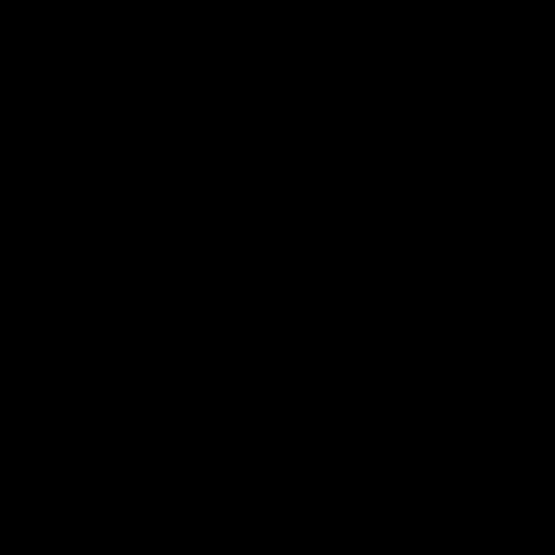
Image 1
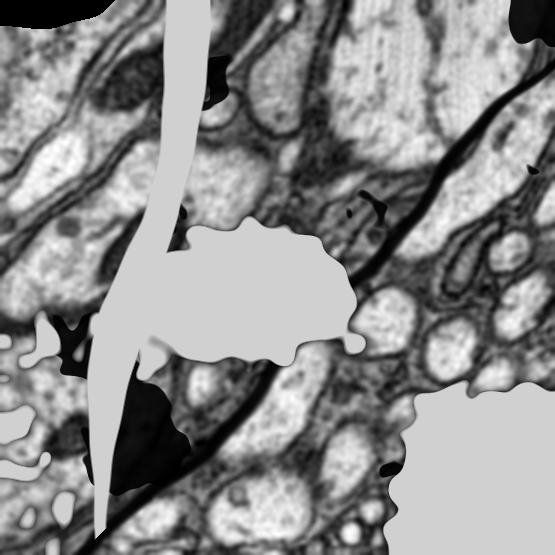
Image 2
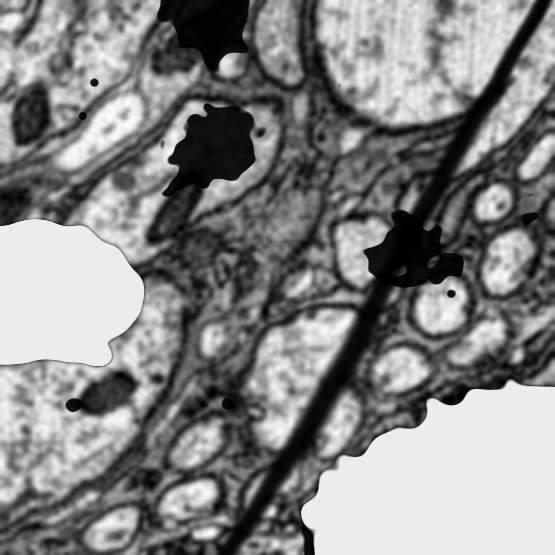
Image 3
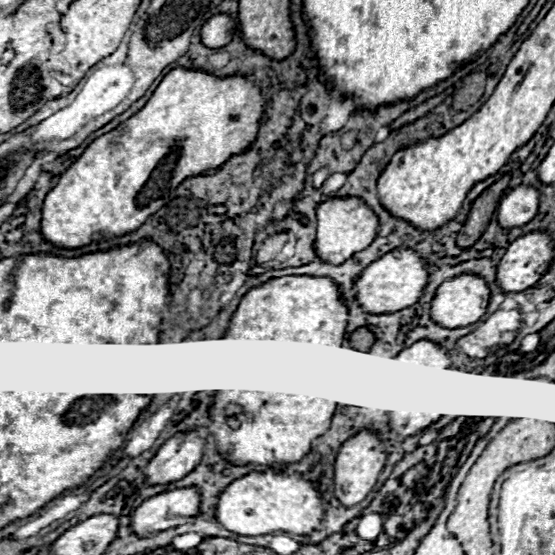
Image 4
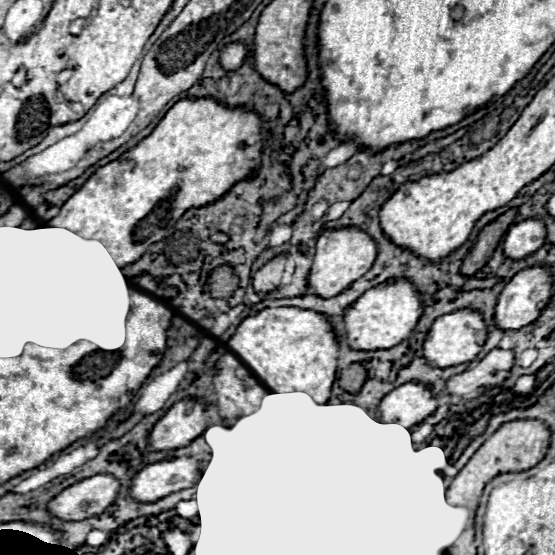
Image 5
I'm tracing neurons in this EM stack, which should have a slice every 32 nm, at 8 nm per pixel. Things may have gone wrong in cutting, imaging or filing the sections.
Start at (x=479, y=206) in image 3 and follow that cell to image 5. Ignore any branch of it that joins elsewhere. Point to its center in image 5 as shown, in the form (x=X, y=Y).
(x=525, y=237)

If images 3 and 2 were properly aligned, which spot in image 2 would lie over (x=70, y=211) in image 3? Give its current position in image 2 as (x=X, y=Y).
(x=14, y=257)

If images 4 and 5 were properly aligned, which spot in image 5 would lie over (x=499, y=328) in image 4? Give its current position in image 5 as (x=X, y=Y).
(x=495, y=368)

